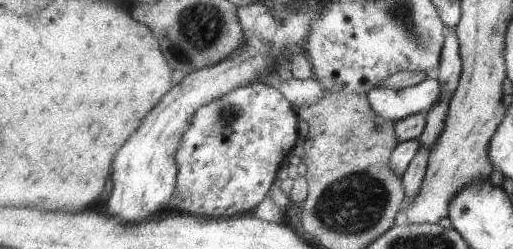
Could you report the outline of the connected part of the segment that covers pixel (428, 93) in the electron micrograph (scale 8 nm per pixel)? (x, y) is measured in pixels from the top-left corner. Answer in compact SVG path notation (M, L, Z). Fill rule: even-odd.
M433 76L416 86L402 90L378 86L370 90L368 96L374 110L382 118L397 123L416 112L429 113L435 102L442 100L442 92L442 82Z

